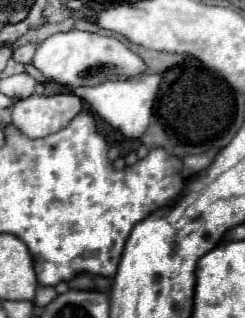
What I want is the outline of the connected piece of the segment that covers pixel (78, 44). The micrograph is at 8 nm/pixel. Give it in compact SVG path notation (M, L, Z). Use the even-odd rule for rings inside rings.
M79 30L59 32L43 40L37 46L31 64L47 78L71 86L81 86L81 84L93 86L97 82L105 82L105 78L129 78L145 70L143 60L137 54L133 54L123 42L109 36L99 36Z

